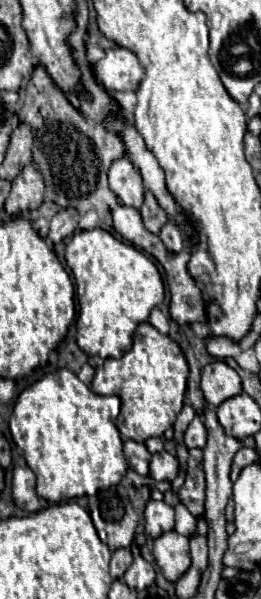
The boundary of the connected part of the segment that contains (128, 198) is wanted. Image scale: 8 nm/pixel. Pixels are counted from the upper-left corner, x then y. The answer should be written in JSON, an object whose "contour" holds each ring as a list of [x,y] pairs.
{"contour":[[[118,158],[112,162],[108,172],[108,186],[120,198],[122,204],[140,208],[144,200],[144,186],[138,170],[128,158]]]}

